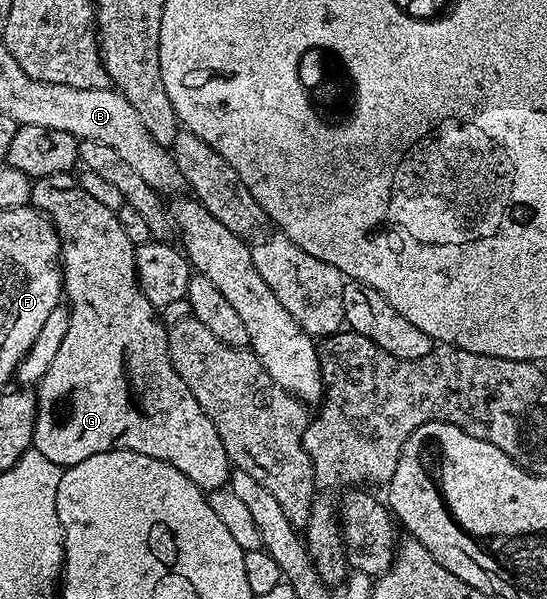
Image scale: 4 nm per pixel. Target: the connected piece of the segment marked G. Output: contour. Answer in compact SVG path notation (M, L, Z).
M71 173L51 174L45 178L38 178L32 184L31 205L35 209L45 213L52 219L57 230L60 231L62 242L62 262L66 267L66 281L64 284L63 297L70 307L70 328L66 330L66 337L58 348L58 356L54 356L54 364L46 372L46 376L38 384L38 409L36 412L36 435L32 437L32 445L46 460L54 460L61 468L67 468L74 464L82 464L82 460L90 460L98 452L110 452L111 450L129 450L130 452L142 452L142 456L154 456L154 460L168 462L178 472L182 472L200 490L211 492L225 489L230 482L230 459L226 448L222 444L222 436L218 436L218 428L206 416L206 412L198 404L198 400L190 392L186 380L174 368L170 348L168 347L169 327L161 321L161 315L157 307L150 304L150 300L144 295L140 287L140 277L136 274L136 247L133 246L130 236L126 236L122 224L118 220L115 210L106 208L106 204L94 200L90 192L86 192L80 186L79 181Z

